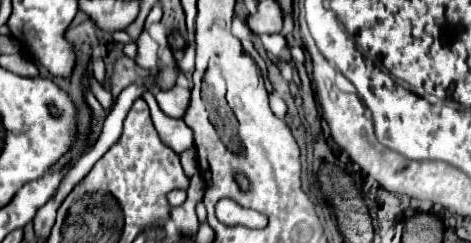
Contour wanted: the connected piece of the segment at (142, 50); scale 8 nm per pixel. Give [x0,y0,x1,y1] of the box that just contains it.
[134,30,158,70]

